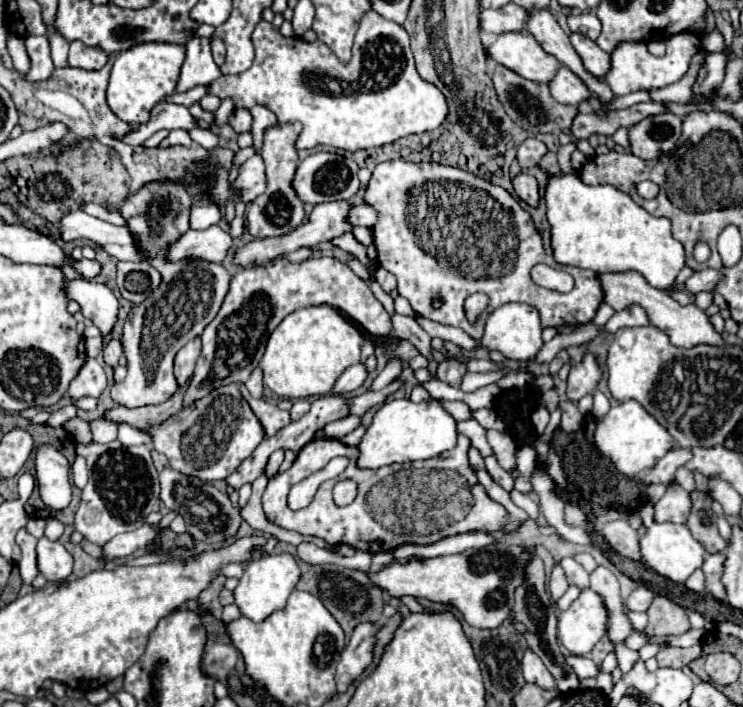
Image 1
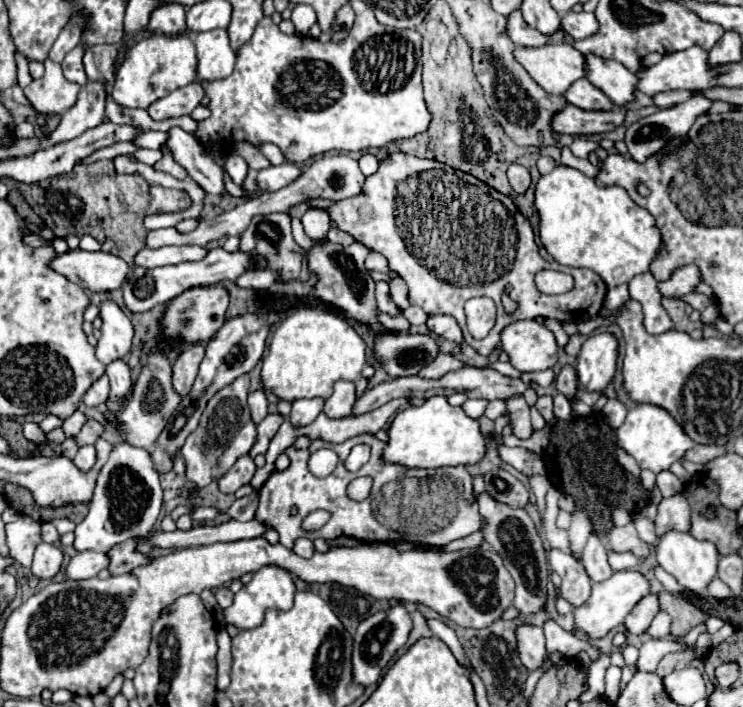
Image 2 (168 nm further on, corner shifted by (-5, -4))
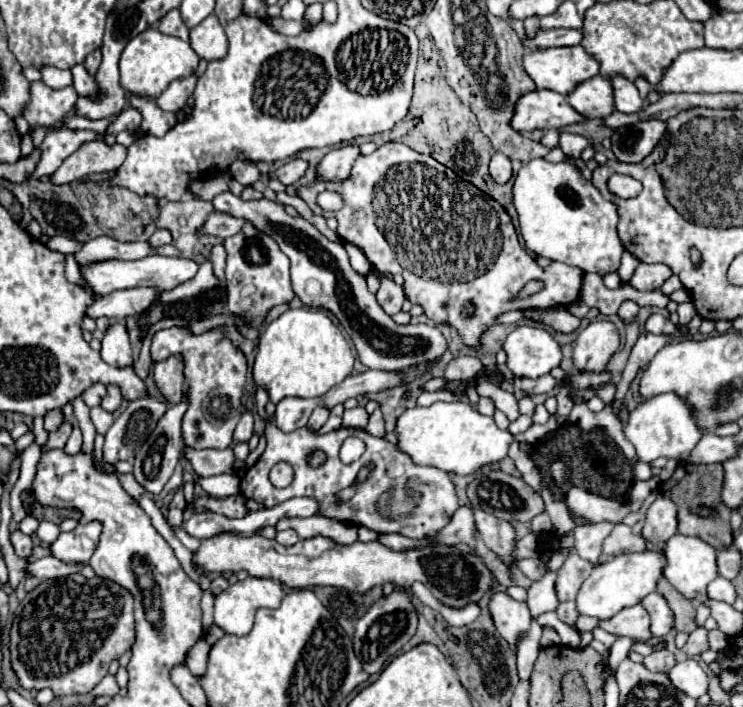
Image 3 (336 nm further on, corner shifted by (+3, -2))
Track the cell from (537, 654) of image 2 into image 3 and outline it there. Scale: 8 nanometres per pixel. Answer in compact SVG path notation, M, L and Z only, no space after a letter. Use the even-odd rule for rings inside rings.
M494 591L490 595L488 609L490 609L490 615L494 619L498 633L514 649L520 635L524 635L530 629L530 611L528 611L526 601L516 601L508 593Z

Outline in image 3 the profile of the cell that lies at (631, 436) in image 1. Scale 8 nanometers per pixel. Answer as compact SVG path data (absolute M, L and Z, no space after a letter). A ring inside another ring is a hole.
M664 393L646 399L640 403L632 413L628 423L624 425L624 433L628 441L636 447L636 455L640 461L650 463L658 457L666 459L676 459L676 461L686 461L692 453L692 449L698 445L702 439L704 431L698 427L698 421L692 413L692 407L676 393Z

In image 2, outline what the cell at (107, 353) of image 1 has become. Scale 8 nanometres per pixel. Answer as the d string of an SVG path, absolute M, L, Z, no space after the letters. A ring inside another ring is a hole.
M116 359L116 361L108 363L106 365L106 375L110 377L110 399L112 401L122 399L130 391L130 385L132 385L130 369L128 369L126 361Z

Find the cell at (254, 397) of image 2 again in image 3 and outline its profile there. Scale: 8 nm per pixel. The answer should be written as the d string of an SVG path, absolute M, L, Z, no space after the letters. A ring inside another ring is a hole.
M244 411L244 413L242 413L242 419L238 421L238 425L236 425L236 429L234 429L232 445L238 445L238 443L246 443L246 441L250 441L250 437L252 437L252 425L254 425L252 413L250 413L250 411Z

